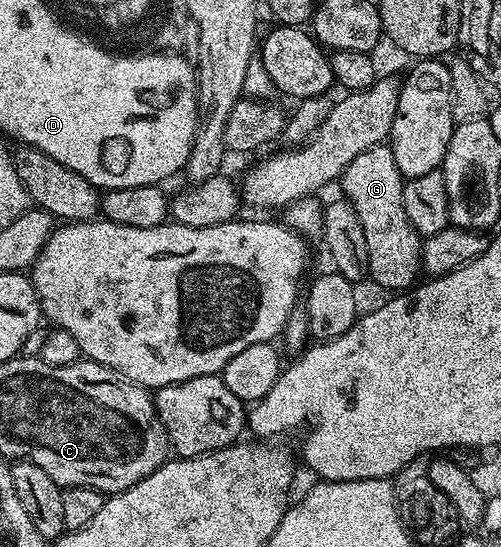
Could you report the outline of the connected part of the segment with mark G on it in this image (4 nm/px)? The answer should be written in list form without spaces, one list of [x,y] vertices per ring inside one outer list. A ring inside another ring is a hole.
[[[385,144],[367,148],[365,154],[355,156],[339,179],[340,193],[355,208],[359,224],[363,224],[363,236],[367,236],[368,277],[389,290],[385,292],[408,291],[418,281],[417,274],[422,273],[423,238],[411,220],[407,220],[407,212],[403,208],[405,183],[406,179],[401,177],[395,164],[395,156]]]

